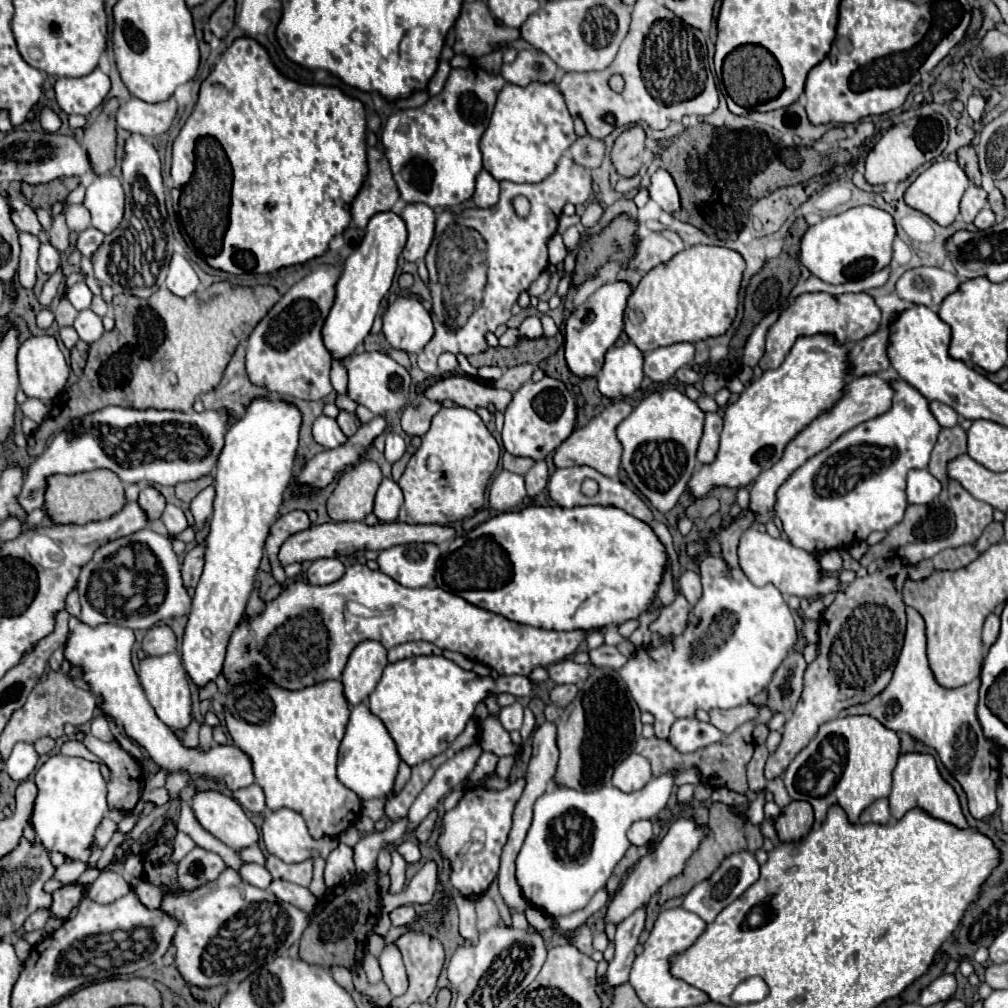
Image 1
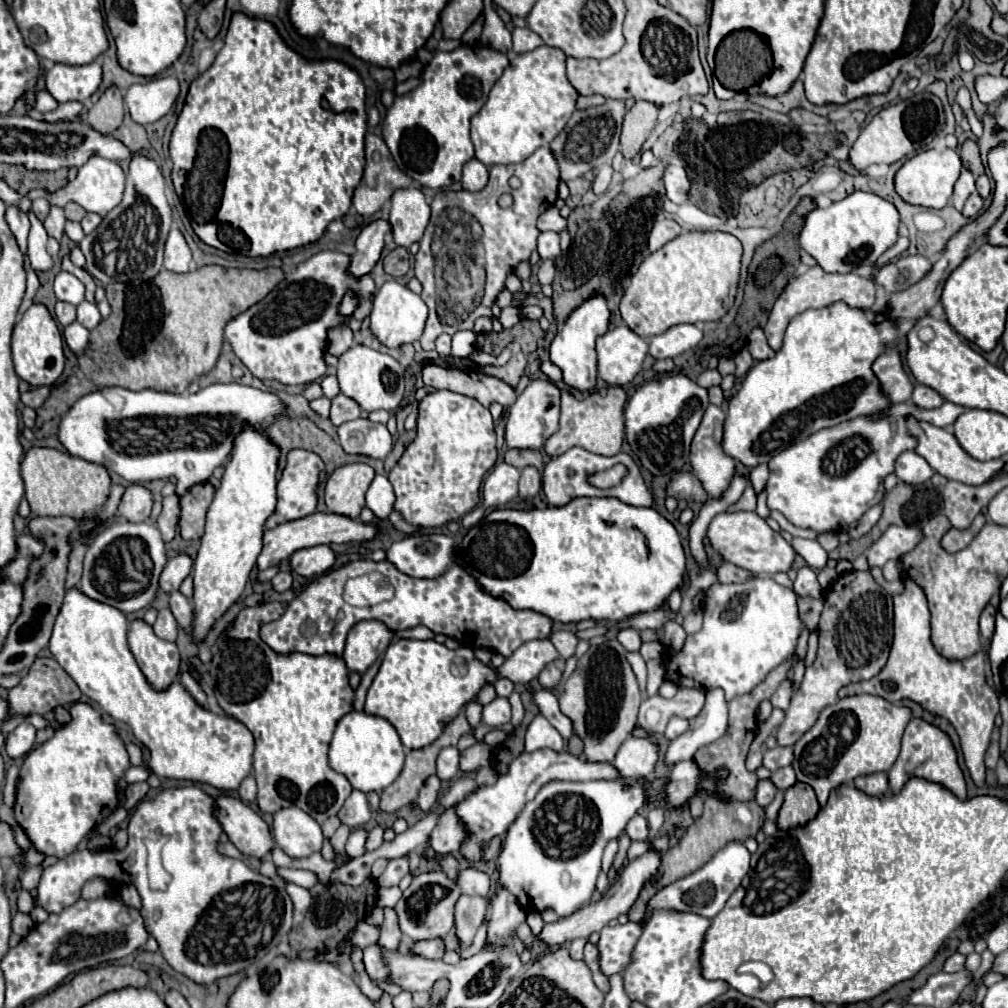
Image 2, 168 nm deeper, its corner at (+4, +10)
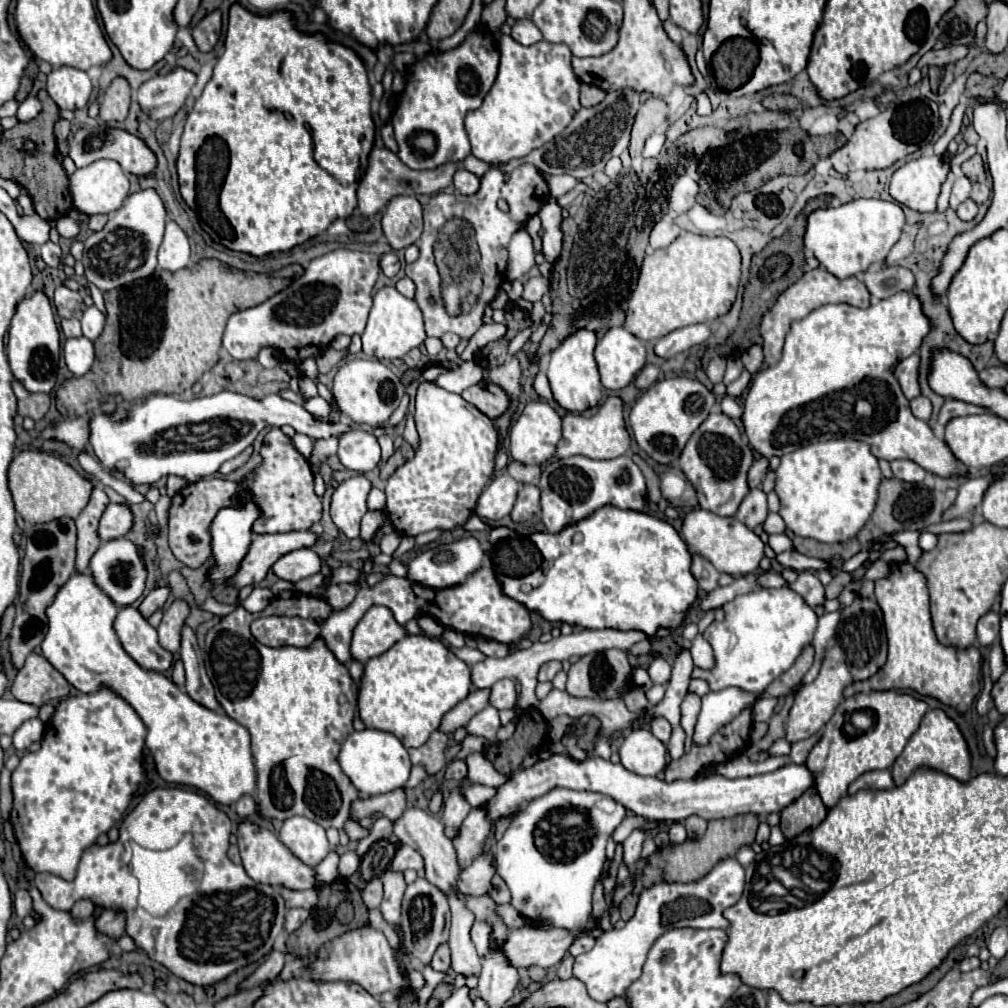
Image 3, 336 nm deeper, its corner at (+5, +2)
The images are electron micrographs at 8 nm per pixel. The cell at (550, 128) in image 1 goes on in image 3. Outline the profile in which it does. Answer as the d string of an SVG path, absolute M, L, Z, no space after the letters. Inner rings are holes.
M502 34L498 76L482 106L466 114L472 154L484 162L504 164L558 136L580 110L580 82L570 60L572 52L566 44L540 40L534 46L522 46L512 36Z

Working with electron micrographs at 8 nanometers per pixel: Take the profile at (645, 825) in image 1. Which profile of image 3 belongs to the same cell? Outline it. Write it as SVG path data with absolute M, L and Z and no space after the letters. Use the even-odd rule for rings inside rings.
M634 830L634 832L624 840L624 864L626 864L628 868L632 868L632 866L638 862L644 838L646 838L644 832Z

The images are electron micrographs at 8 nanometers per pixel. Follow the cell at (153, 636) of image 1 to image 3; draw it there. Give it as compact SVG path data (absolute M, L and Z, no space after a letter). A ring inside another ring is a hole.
M176 598L170 608L164 612L164 618L158 626L158 640L160 646L168 652L176 654L180 650L180 632L190 614L190 606L184 598Z

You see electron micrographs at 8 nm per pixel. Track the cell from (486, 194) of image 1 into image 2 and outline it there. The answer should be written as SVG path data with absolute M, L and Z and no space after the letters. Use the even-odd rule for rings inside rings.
M477 158L469 160L463 166L461 184L463 184L465 190L479 192L479 190L483 190L483 186L487 186L487 182L489 182L489 168L485 164L481 164Z

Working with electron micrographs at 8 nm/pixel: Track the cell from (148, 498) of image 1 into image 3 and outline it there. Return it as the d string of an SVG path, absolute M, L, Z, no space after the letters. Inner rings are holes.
M108 504L98 524L98 536L102 538L102 542L108 542L114 538L122 538L130 528L132 528L132 514L128 506Z

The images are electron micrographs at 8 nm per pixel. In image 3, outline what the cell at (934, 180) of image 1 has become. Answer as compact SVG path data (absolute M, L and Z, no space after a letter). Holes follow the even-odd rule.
M950 154L922 156L898 168L890 182L890 196L918 212L934 212L940 186L950 172Z

